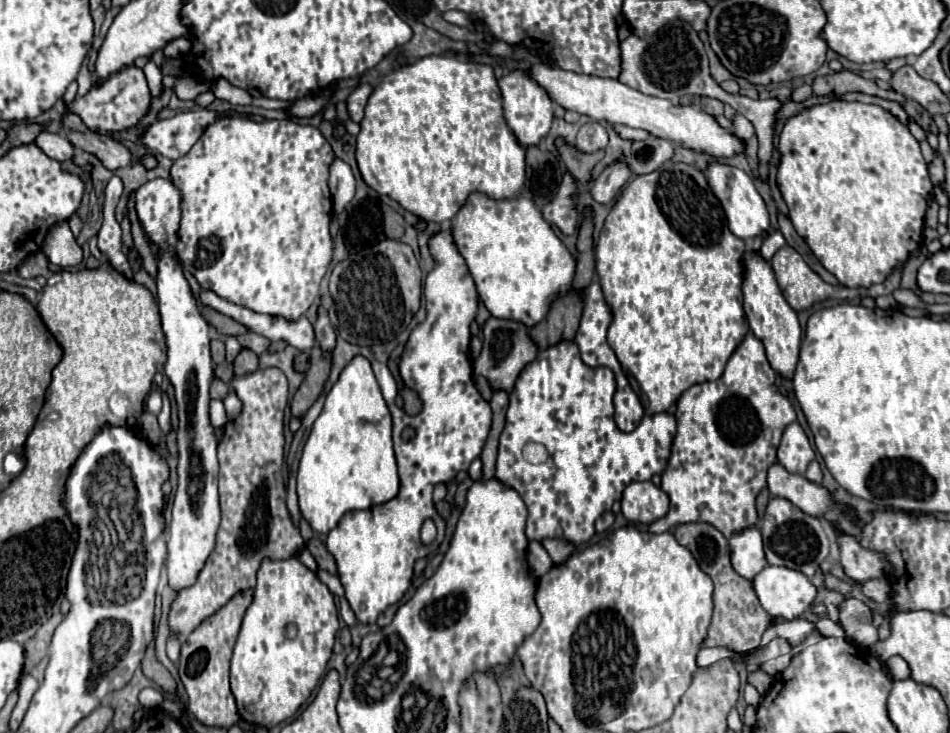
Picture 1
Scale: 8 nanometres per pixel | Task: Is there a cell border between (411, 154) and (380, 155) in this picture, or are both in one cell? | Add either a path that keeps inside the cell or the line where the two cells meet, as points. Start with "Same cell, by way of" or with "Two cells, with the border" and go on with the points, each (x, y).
Same cell, by way of (394, 148)

